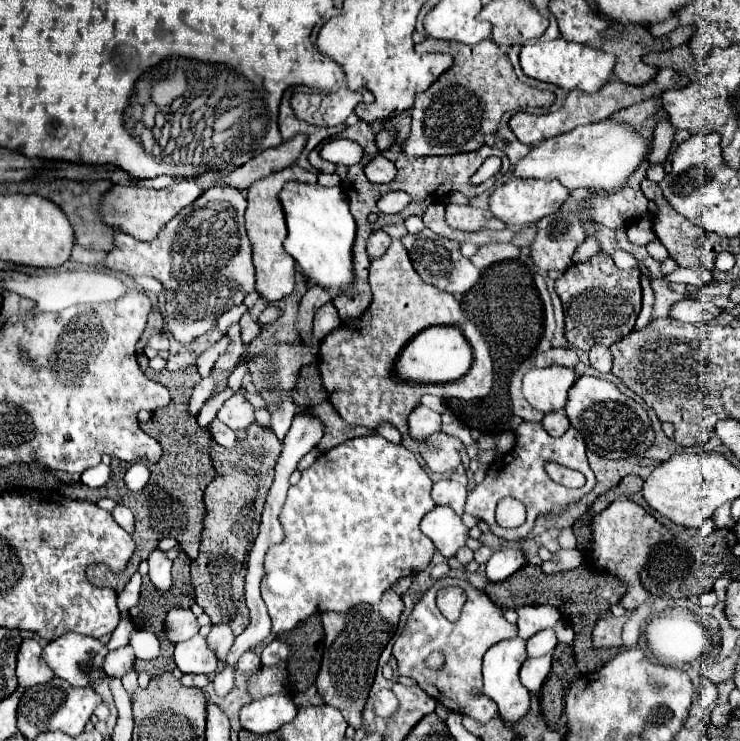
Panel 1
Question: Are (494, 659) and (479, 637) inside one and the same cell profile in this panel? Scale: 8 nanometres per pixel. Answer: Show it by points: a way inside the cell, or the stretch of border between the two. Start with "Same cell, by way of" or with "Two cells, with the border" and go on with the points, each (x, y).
Two cells, with the border (499, 716), (497, 704), (487, 694), (482, 693), (484, 687), (482, 660), (485, 653), (493, 645), (518, 636)

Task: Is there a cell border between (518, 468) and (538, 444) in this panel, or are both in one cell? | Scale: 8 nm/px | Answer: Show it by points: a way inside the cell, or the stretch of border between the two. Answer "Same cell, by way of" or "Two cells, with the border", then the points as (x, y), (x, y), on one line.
Same cell, by way of (530, 458)

